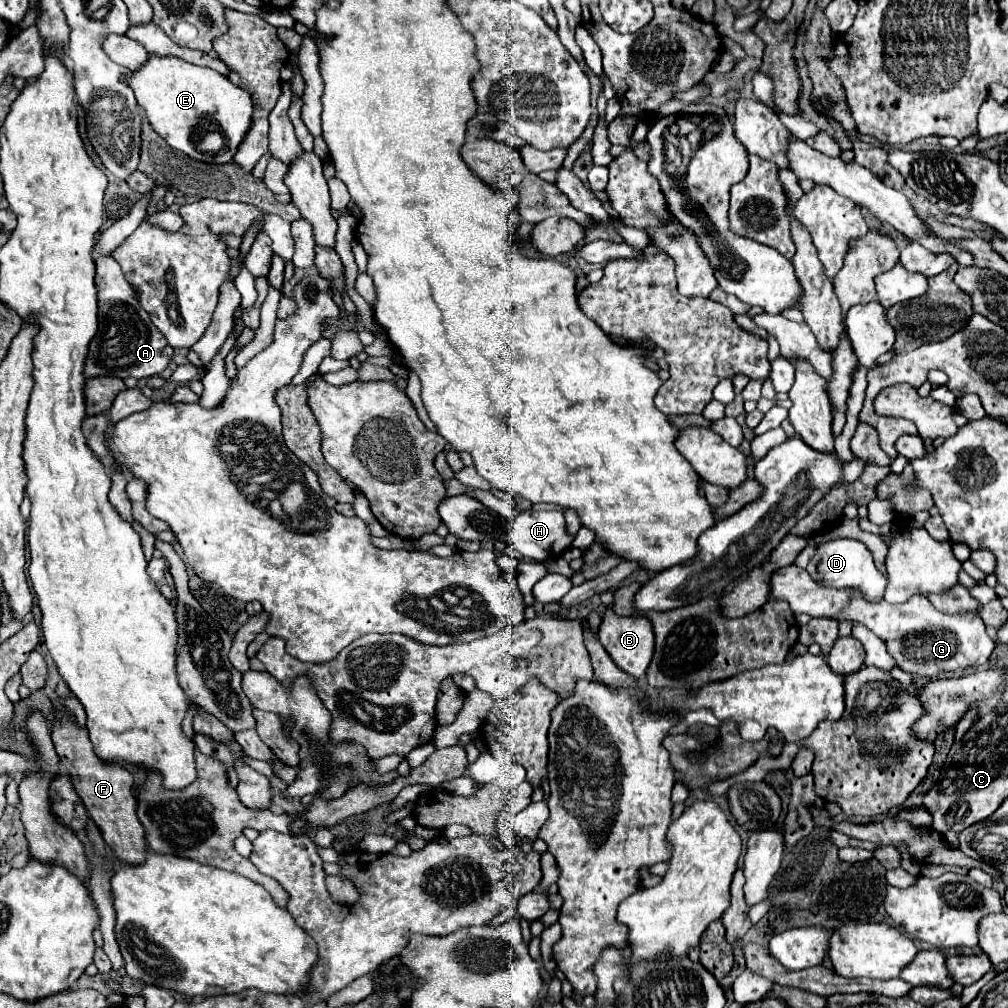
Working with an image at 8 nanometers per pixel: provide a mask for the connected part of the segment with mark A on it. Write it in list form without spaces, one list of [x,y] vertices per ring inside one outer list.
[[[96,257],[96,289],[98,289],[98,331],[88,345],[84,361],[84,377],[152,377],[166,369],[174,349],[154,329],[150,315],[138,305],[134,289],[122,277],[120,265],[112,257]]]

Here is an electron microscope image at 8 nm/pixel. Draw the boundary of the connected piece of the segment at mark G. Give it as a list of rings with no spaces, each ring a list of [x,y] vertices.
[[[796,565],[778,569],[778,573],[774,573],[772,597],[788,601],[796,615],[808,613],[812,617],[828,617],[836,621],[866,625],[886,643],[888,653],[894,655],[894,661],[898,661],[904,671],[928,679],[934,679],[942,671],[964,671],[966,667],[984,665],[996,647],[994,641],[986,635],[986,625],[978,613],[954,613],[954,619],[960,621],[950,625],[948,615],[934,609],[934,605],[922,595],[914,595],[908,601],[896,605],[890,605],[884,599],[870,603],[856,589],[830,589],[816,583],[806,569]]]

